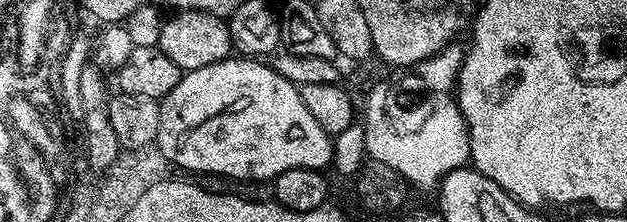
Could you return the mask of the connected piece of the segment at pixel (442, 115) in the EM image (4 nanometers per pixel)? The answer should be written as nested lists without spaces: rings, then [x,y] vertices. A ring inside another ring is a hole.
[[[452,43],[443,50],[437,52],[431,59],[423,63],[423,77],[428,83],[429,95],[423,105],[430,106],[430,109],[415,109],[411,115],[407,115],[407,125],[409,133],[385,133],[385,115],[379,105],[373,101],[365,101],[363,109],[365,117],[363,124],[366,133],[366,152],[372,152],[391,163],[393,167],[401,169],[413,179],[419,181],[431,181],[435,179],[441,171],[448,173],[461,166],[466,166],[470,160],[470,137],[466,127],[465,119],[461,115],[460,107],[452,93],[457,82],[458,73],[461,71],[462,62],[465,60],[466,48],[459,43]],[[431,110],[433,115],[431,115]],[[425,111],[425,123],[423,123],[423,113]]]

